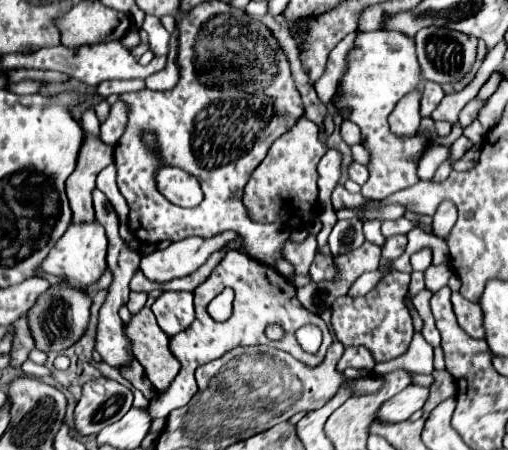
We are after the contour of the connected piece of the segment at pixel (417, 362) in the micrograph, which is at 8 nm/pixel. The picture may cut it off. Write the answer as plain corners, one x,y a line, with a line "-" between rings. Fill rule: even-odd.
421,332
413,334
409,350
403,356
383,362
383,364
375,364
373,372
377,376
385,376
397,368
411,368
415,374
431,374
433,372
433,348
425,342

